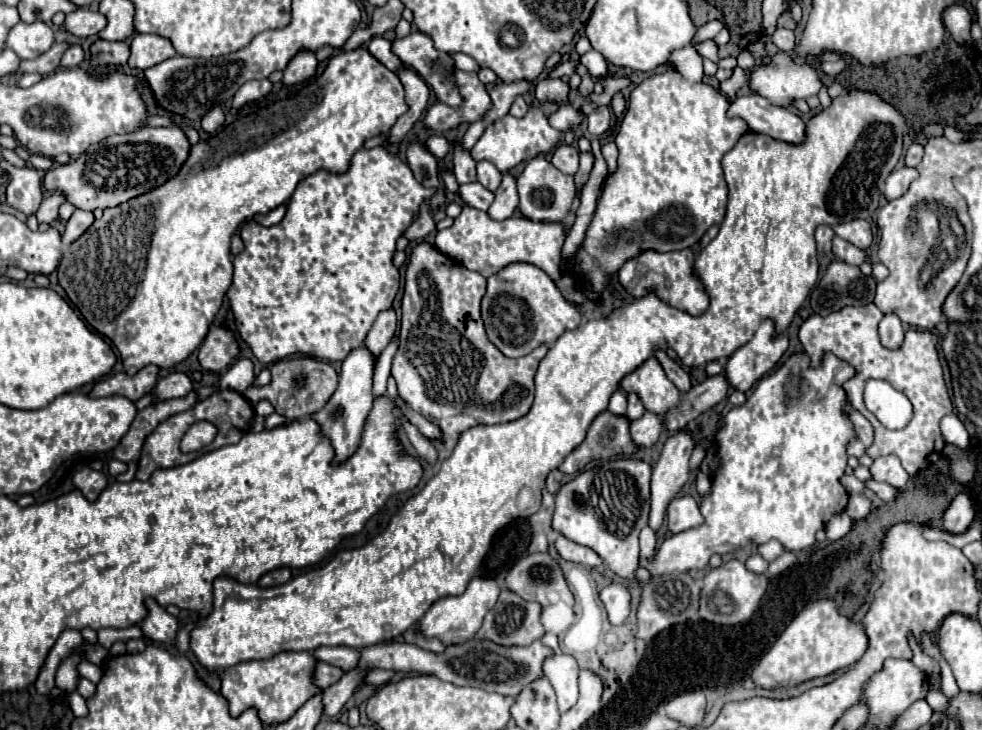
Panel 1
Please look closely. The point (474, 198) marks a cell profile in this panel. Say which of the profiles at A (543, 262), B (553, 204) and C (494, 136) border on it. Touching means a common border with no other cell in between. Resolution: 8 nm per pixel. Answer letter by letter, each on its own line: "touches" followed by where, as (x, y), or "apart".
A: touches (474, 206)
B: apart
C: apart

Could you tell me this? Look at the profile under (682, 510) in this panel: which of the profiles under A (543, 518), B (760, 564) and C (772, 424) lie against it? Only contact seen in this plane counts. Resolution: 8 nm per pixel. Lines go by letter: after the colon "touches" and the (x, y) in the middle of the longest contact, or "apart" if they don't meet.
A: apart
B: apart
C: touches (693, 527)

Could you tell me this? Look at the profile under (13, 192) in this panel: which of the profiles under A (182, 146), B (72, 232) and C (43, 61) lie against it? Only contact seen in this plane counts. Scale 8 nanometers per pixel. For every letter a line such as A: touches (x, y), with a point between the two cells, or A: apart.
A: touches (42, 186)
B: apart
C: apart

